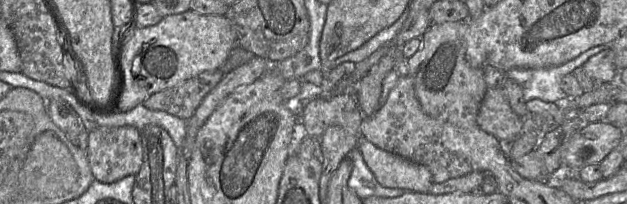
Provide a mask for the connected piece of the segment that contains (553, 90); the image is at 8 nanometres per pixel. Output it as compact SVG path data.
M610 44L595 46L576 58L558 66L547 68L512 68L506 77L516 81L521 87L524 100L540 99L545 102L563 103L569 97L561 88L561 80L580 67L593 55L609 47Z

